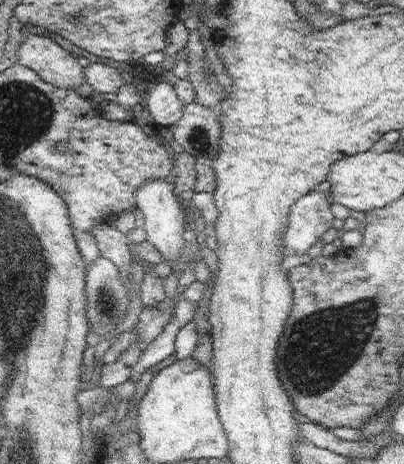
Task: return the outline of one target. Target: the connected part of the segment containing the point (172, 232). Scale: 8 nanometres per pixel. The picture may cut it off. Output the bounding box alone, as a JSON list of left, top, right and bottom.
[136,179,187,267]

